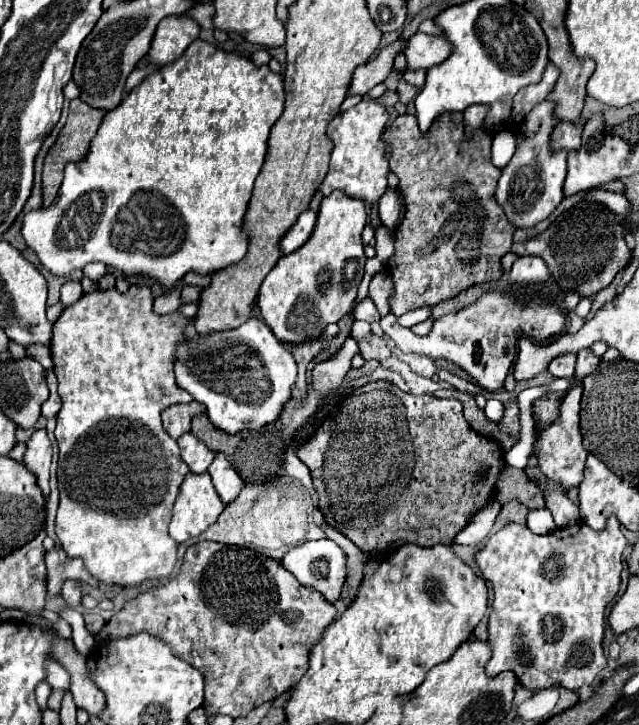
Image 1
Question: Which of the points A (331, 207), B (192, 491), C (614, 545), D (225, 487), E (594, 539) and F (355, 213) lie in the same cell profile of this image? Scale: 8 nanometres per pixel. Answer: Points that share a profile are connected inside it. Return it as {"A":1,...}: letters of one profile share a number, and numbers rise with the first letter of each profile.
{"A":1,"B":2,"C":3,"D":4,"E":3,"F":1}

